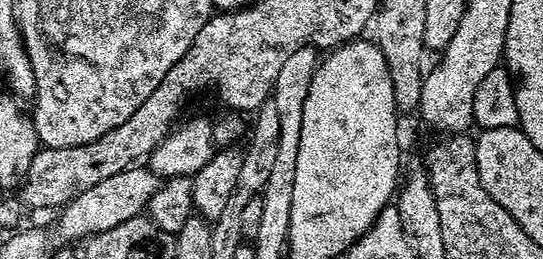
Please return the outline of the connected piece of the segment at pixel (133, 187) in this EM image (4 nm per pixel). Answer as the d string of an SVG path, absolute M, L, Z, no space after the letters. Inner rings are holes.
M132 166L123 169L121 173L112 175L111 178L104 179L98 185L91 186L90 189L83 190L60 209L59 214L61 214L61 217L57 220L58 238L61 239L61 242L73 242L69 240L81 242L97 232L111 230L115 226L119 226L119 222L127 222L131 218L142 215L148 207L150 198L155 194L158 183L159 177L156 172L149 171L148 167L145 166Z

